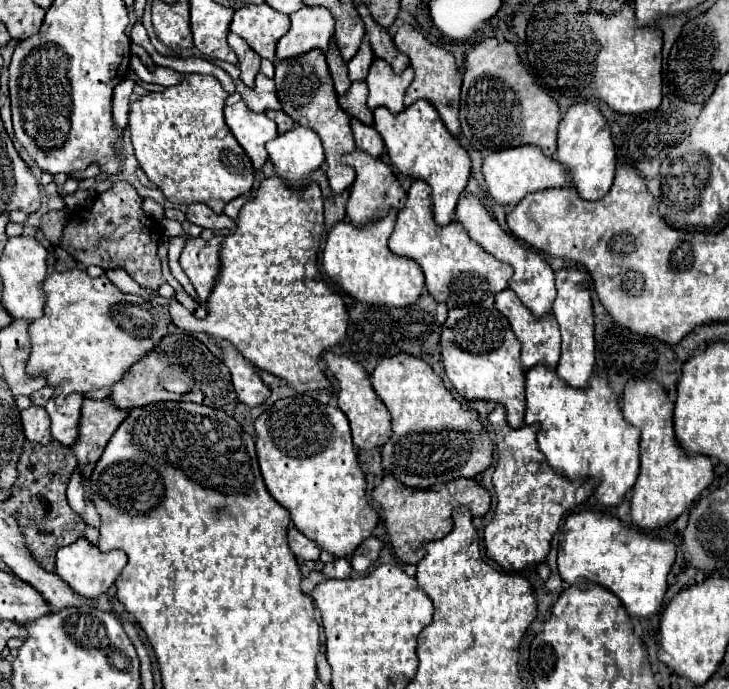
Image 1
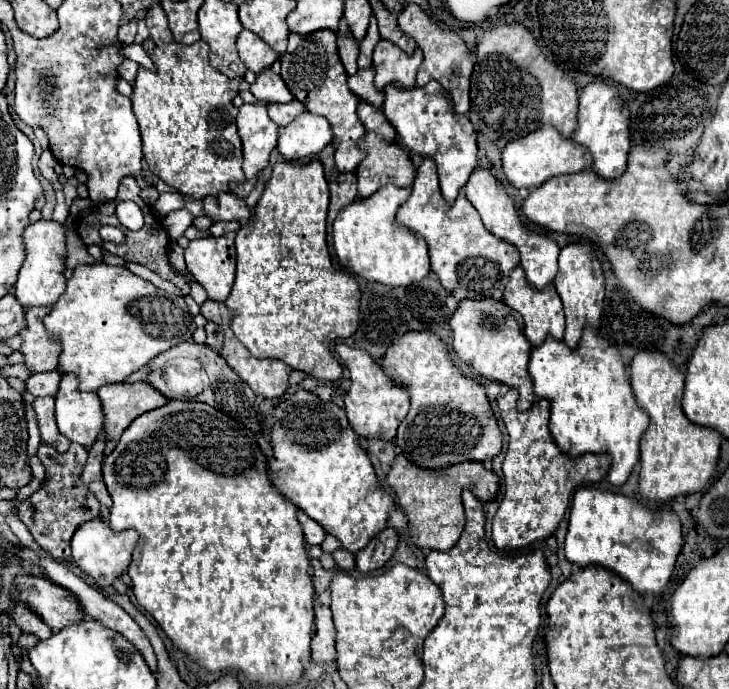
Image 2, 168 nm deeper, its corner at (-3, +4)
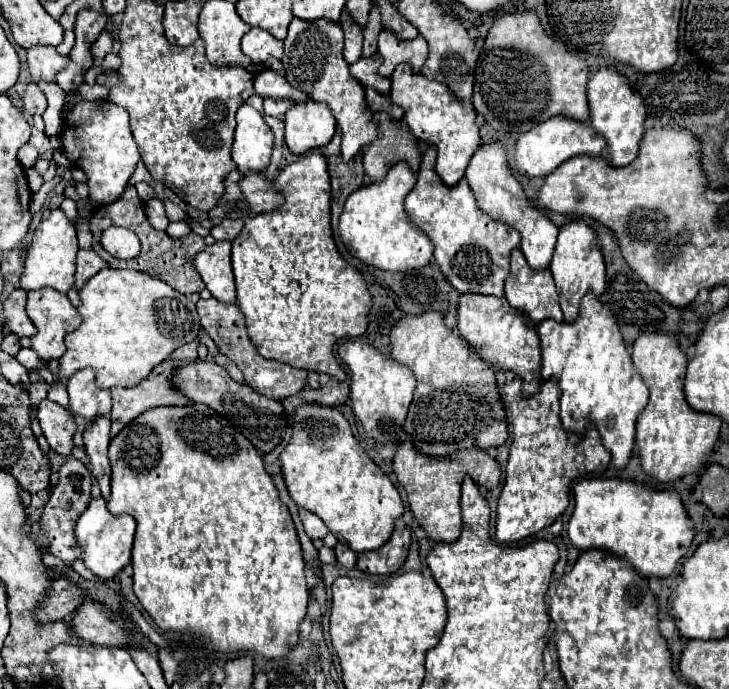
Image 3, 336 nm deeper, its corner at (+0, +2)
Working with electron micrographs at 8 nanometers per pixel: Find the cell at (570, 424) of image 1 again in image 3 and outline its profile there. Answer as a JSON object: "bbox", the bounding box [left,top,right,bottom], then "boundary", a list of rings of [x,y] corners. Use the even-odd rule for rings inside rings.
{"bbox":[537,294,649,470],"boundary":[[[587,294],[581,302],[579,318],[573,324],[557,324],[551,320],[545,320],[537,326],[539,340],[541,340],[541,380],[555,378],[561,388],[561,426],[567,432],[581,434],[587,424],[595,424],[603,446],[611,452],[615,470],[625,468],[625,464],[631,458],[631,450],[635,444],[635,422],[641,410],[647,406],[649,390],[641,382],[641,376],[635,372],[635,366],[631,362],[631,356],[623,344],[623,338],[617,330],[617,324],[613,322],[613,316],[609,314],[609,308],[601,304],[597,298]]]}

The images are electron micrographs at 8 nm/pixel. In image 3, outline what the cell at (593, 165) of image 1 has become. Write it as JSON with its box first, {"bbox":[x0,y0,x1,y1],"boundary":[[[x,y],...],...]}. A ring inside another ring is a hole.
{"bbox":[587,68,645,166],"boundary":[[[601,68],[589,78],[587,84],[587,102],[589,102],[589,126],[607,140],[607,160],[611,166],[627,166],[635,160],[639,142],[643,138],[643,120],[645,120],[645,104],[641,96],[635,94],[625,76],[615,70]]]}

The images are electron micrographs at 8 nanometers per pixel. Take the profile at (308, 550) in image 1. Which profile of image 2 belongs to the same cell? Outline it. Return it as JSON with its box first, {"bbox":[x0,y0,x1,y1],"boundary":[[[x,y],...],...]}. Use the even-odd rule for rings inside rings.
{"bbox":[298,510,326,544],"boundary":[[[298,510],[298,520],[300,520],[300,524],[302,524],[302,530],[304,530],[304,538],[306,538],[306,542],[308,544],[322,544],[322,540],[324,540],[324,536],[326,536],[326,532],[324,532],[324,528],[316,522],[316,520],[312,520],[308,514],[304,514],[302,510]]]}

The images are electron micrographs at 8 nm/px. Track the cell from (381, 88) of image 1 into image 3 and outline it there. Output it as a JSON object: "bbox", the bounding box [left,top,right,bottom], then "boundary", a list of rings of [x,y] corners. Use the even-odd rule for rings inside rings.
{"bbox":[377,30,427,78],"boundary":[[[381,30],[377,52],[381,54],[383,62],[379,66],[379,76],[389,78],[399,64],[409,64],[413,74],[419,74],[425,58],[427,58],[427,42],[425,38],[415,38],[413,42],[397,42],[389,30]]]}

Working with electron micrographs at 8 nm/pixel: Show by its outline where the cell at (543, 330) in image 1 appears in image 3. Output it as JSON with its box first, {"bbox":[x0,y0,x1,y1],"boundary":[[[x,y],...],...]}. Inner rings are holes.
{"bbox":[505,248,563,324],"boundary":[[[519,248],[511,254],[511,274],[505,282],[505,298],[513,308],[517,308],[525,316],[529,316],[529,320],[533,324],[541,324],[547,318],[551,318],[555,322],[563,322],[563,314],[559,308],[559,294],[553,284],[551,272],[549,270],[531,270]]]}

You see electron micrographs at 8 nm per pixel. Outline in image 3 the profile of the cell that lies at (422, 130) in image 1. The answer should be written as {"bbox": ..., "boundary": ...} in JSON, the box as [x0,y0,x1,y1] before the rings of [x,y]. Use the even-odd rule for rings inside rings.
{"bbox":[391,66,479,186],"boundary":[[[397,66],[391,74],[391,102],[401,106],[405,116],[405,124],[417,140],[423,140],[437,148],[437,174],[447,186],[455,186],[465,168],[479,148],[479,128],[475,124],[475,110],[471,102],[461,102],[453,98],[453,92],[441,84],[427,80],[423,74],[411,74],[409,66]]]}

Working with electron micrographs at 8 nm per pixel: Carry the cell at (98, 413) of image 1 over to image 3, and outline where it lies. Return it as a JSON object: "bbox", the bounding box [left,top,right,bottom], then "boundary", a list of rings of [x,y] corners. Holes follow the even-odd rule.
{"bbox":[111,362,189,438],"boundary":[[[163,362],[159,364],[143,382],[133,388],[111,388],[113,410],[111,410],[111,438],[115,438],[131,420],[135,420],[145,410],[157,406],[187,406],[189,398],[179,394],[171,386],[173,368],[183,362]]]}

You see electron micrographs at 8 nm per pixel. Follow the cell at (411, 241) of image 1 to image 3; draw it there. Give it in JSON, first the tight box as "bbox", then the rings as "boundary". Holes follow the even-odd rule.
{"bbox":[405,146,519,298],"boundary":[[[429,146],[423,154],[417,184],[405,198],[407,218],[429,236],[435,248],[435,262],[439,264],[445,280],[457,292],[491,294],[501,298],[505,278],[509,276],[511,252],[519,246],[519,234],[501,222],[485,218],[485,214],[477,210],[473,192],[469,190],[465,178],[453,188],[445,186],[435,174],[435,154],[437,150],[433,146]]]}

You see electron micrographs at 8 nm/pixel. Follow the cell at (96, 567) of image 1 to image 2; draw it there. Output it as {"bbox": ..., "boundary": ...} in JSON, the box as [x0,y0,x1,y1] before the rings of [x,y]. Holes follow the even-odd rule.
{"bbox":[72,518,138,588],"boundary":[[[102,518],[90,520],[88,524],[80,524],[76,528],[76,536],[72,538],[72,560],[88,574],[92,576],[100,588],[110,586],[118,576],[122,576],[130,564],[132,550],[138,542],[138,532],[136,530],[124,530],[124,532],[112,532],[110,524],[104,522]]]}

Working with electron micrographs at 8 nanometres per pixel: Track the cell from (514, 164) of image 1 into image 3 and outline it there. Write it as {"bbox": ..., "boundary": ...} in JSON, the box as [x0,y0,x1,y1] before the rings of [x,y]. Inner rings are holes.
{"bbox":[515,118,605,178],"boundary":[[[549,118],[549,122],[543,122],[541,126],[535,126],[533,130],[525,132],[517,144],[515,144],[515,164],[517,172],[525,178],[545,178],[551,174],[557,166],[567,162],[569,158],[581,156],[581,154],[593,154],[599,156],[605,148],[605,142],[589,130],[589,124],[581,122],[569,122],[569,118]]]}

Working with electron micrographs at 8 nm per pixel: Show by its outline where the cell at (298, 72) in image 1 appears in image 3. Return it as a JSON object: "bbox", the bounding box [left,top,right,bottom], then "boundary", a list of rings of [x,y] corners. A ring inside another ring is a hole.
{"bbox":[281,18,377,162],"boundary":[[[293,18],[285,38],[285,54],[281,62],[285,78],[293,88],[303,90],[309,100],[327,104],[333,110],[333,118],[341,128],[341,158],[345,162],[377,140],[377,128],[371,122],[373,114],[369,114],[369,108],[365,106],[365,88],[359,82],[353,82],[349,64],[343,62],[343,32],[339,24],[329,20],[301,22],[299,18]]]}

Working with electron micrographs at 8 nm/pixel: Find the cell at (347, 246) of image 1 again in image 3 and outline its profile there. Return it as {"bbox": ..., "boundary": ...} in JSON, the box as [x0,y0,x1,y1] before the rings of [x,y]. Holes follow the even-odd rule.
{"bbox":[339,162,433,272],"boundary":[[[399,162],[389,170],[385,180],[361,186],[347,198],[339,218],[339,238],[351,256],[367,266],[387,272],[407,272],[423,268],[431,262],[433,244],[425,238],[425,234],[421,234],[421,230],[417,230],[417,226],[409,222],[403,210],[403,200],[415,186],[415,180],[417,178],[409,166]]]}

